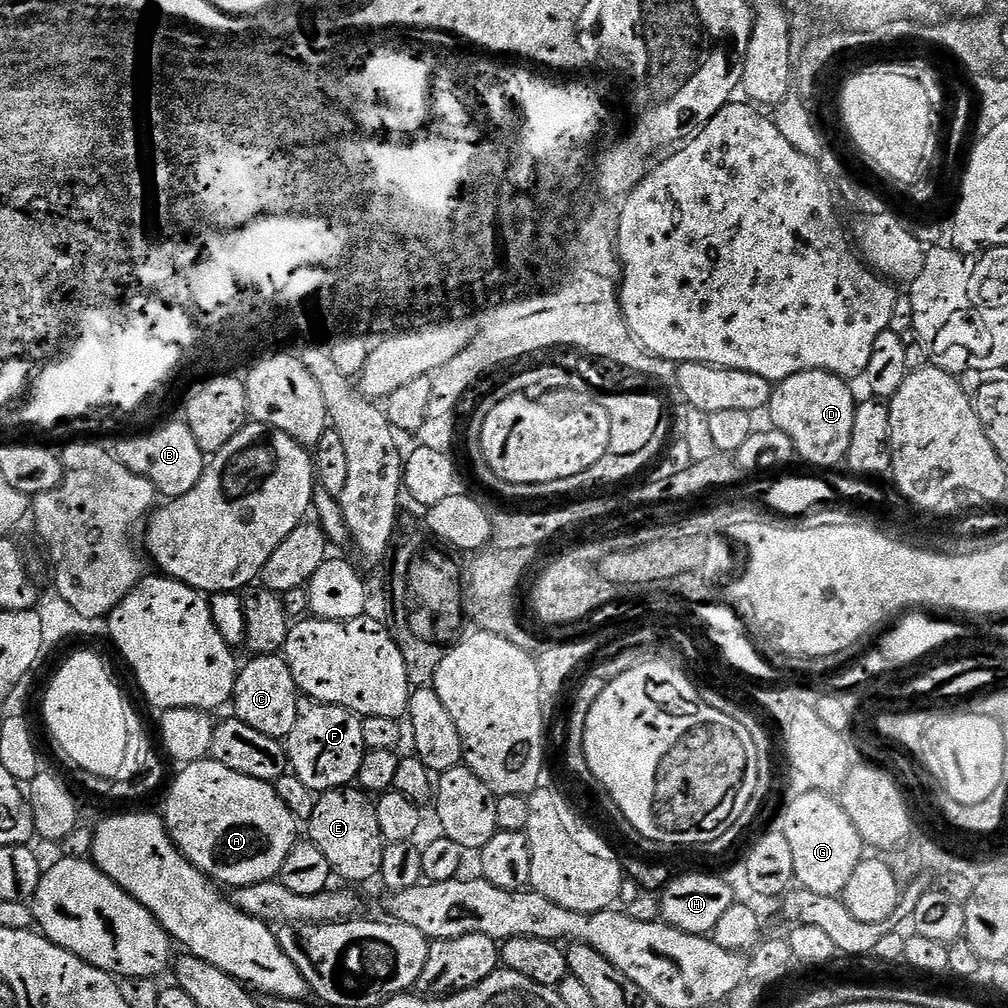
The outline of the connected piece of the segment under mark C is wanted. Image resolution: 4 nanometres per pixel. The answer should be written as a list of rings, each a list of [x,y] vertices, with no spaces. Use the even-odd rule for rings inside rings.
[[[283,655],[256,656],[248,665],[239,669],[236,678],[235,719],[246,722],[246,726],[254,726],[254,730],[262,730],[262,734],[270,734],[276,740],[283,741],[294,730],[294,722],[298,718],[301,697],[294,682],[294,674],[285,662]]]

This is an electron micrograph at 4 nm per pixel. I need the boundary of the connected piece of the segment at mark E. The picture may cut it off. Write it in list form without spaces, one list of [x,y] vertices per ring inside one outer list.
[[[356,786],[332,788],[317,799],[314,814],[306,821],[306,828],[312,835],[309,836],[311,843],[326,854],[326,862],[330,862],[337,877],[344,879],[341,881],[356,882],[352,880],[379,877],[386,841],[378,826],[376,806],[369,793]]]

